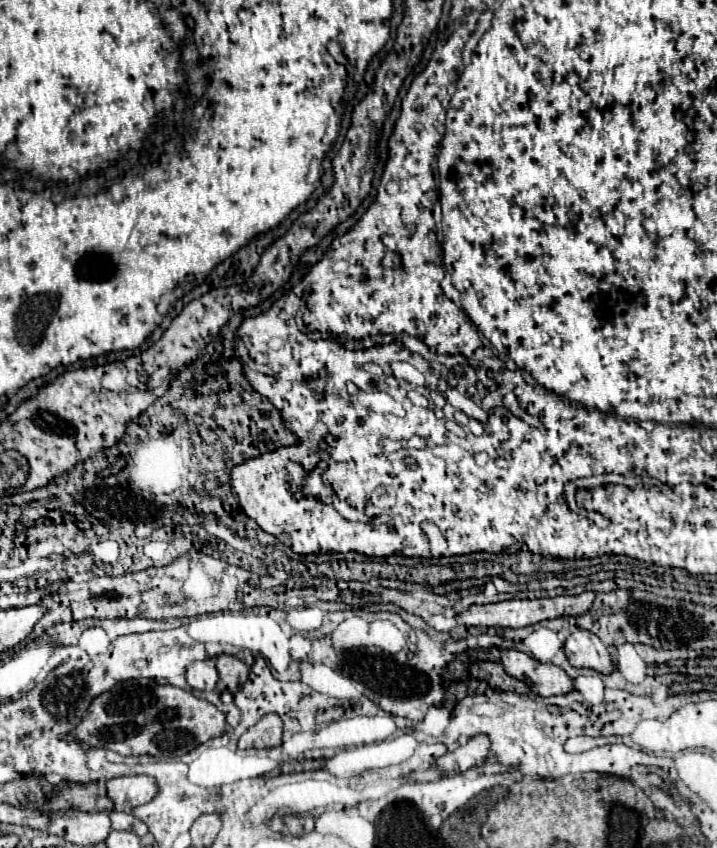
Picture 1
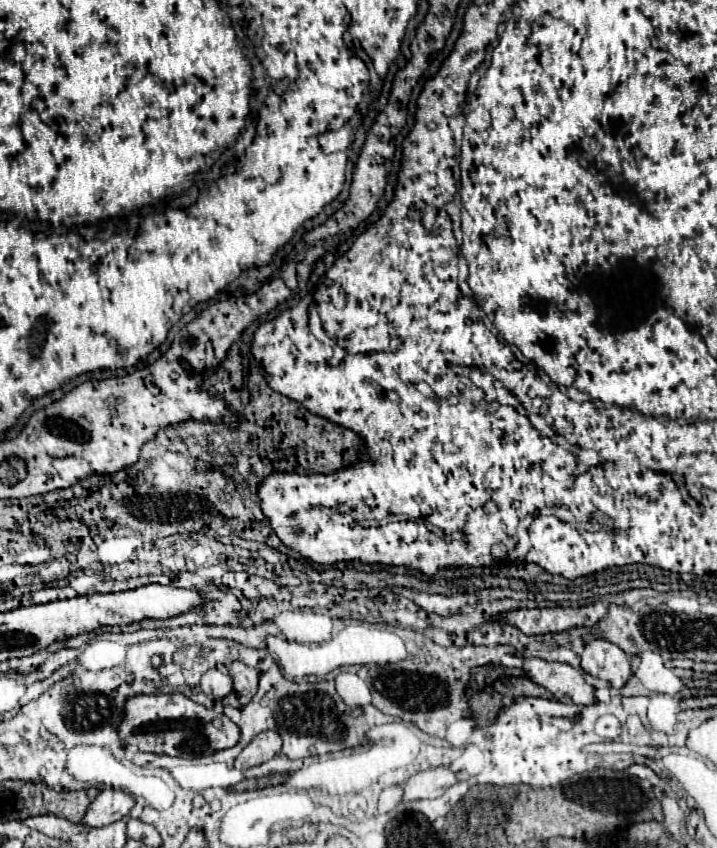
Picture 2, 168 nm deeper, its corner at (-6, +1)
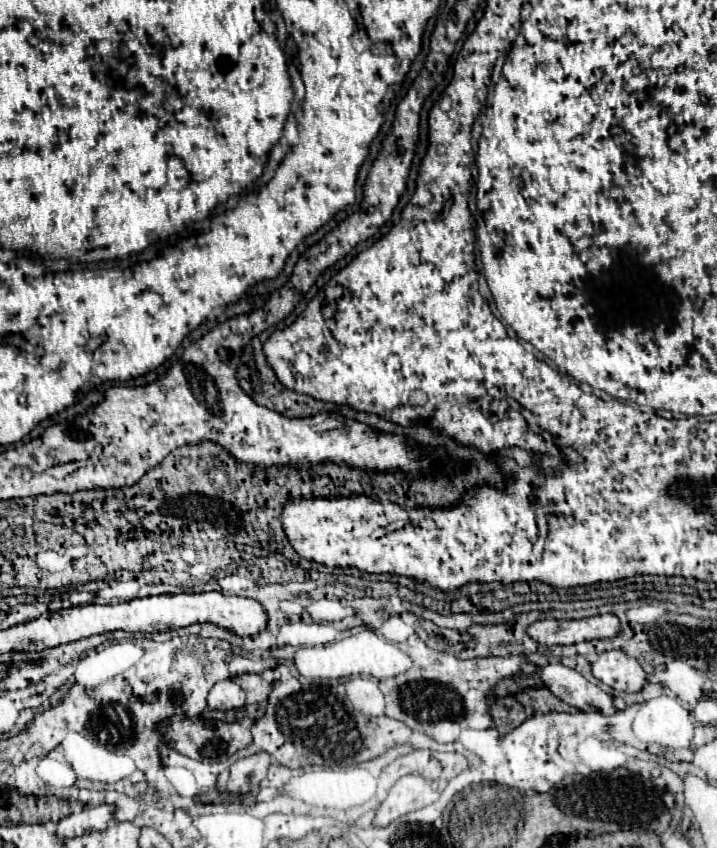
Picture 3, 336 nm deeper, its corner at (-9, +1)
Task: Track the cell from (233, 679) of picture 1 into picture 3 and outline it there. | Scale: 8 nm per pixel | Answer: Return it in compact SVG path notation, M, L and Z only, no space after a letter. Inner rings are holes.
M242 673L238 677L238 685L246 693L246 707L244 707L246 715L250 719L262 717L262 713L266 711L266 697L270 693L270 683L256 673Z

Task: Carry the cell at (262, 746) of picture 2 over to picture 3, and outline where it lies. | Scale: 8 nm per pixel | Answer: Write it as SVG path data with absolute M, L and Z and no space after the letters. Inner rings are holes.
M266 751L256 753L252 757L244 757L218 775L218 789L236 795L248 793L266 777L268 767L270 767L270 753Z

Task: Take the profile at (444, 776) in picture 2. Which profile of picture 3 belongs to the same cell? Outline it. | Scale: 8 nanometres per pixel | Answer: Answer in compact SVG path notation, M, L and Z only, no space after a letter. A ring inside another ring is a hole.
M406 775L398 779L398 783L390 789L388 797L384 799L384 803L376 813L374 825L384 827L410 811L416 811L424 805L434 803L438 797L440 797L440 791L432 787L430 779L424 779L422 775Z

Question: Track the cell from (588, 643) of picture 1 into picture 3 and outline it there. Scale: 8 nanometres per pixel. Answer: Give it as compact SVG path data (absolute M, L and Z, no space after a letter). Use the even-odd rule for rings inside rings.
M604 651L592 663L592 675L604 685L610 685L616 691L640 691L646 683L646 673L634 657L628 657L624 651Z

